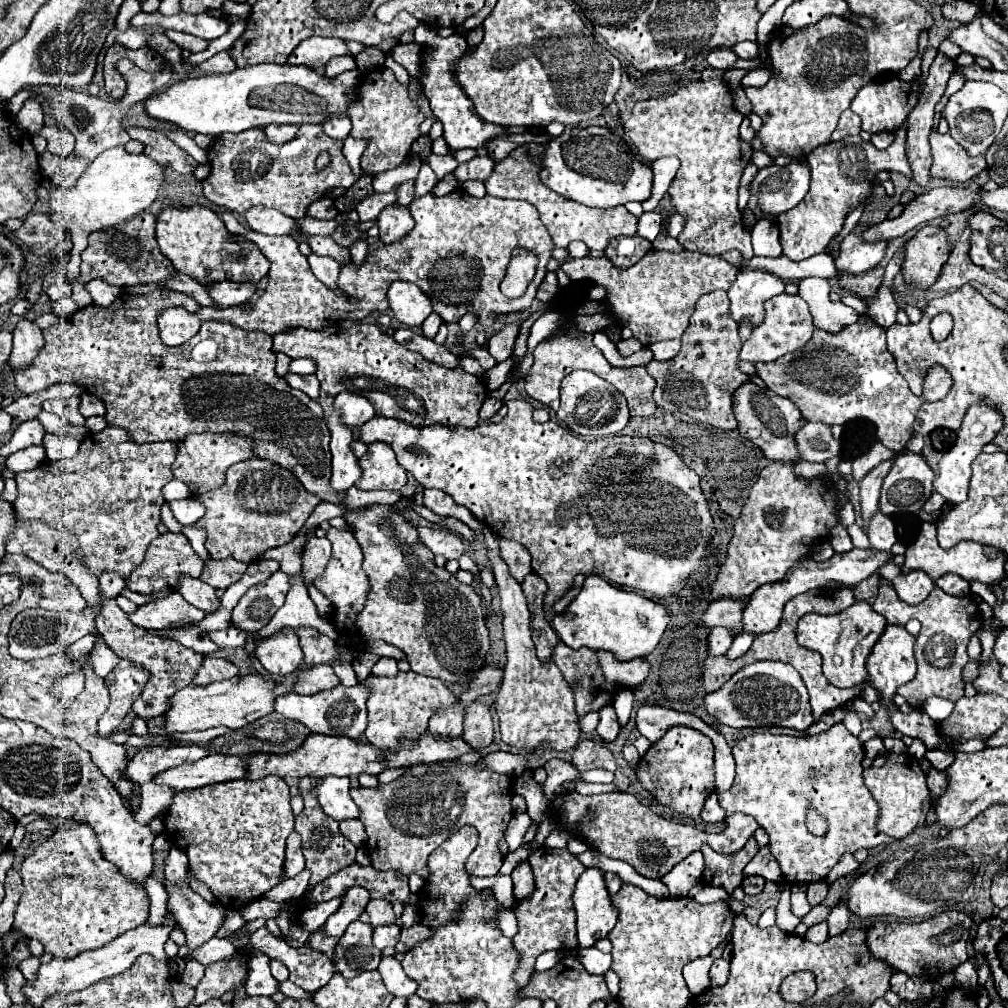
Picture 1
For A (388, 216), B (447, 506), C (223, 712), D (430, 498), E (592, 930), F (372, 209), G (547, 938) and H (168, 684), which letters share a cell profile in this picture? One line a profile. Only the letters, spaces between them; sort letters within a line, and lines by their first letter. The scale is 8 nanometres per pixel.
A
B D
C
E
F
G
H

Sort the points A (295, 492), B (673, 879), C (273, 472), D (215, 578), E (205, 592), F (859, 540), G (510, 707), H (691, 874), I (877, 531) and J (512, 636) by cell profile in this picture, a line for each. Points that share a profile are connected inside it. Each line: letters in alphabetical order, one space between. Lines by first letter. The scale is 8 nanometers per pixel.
A C
B H
D
E
F
G J
I

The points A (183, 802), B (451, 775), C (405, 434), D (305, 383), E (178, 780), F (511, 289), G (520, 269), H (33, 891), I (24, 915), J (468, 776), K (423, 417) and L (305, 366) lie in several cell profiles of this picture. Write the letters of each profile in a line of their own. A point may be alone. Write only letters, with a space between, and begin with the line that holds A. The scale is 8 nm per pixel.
A
B J
C
D
E
F G
H I
K
L

